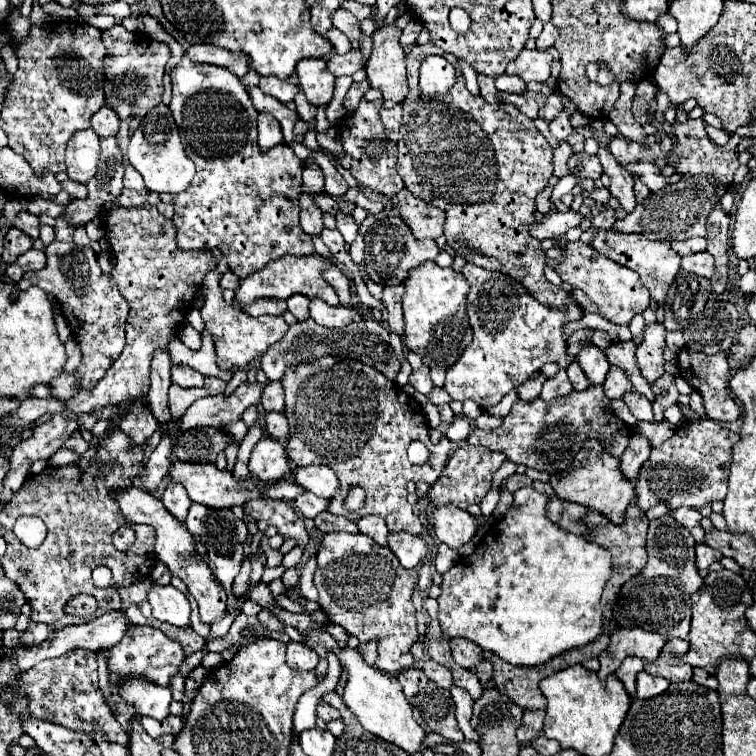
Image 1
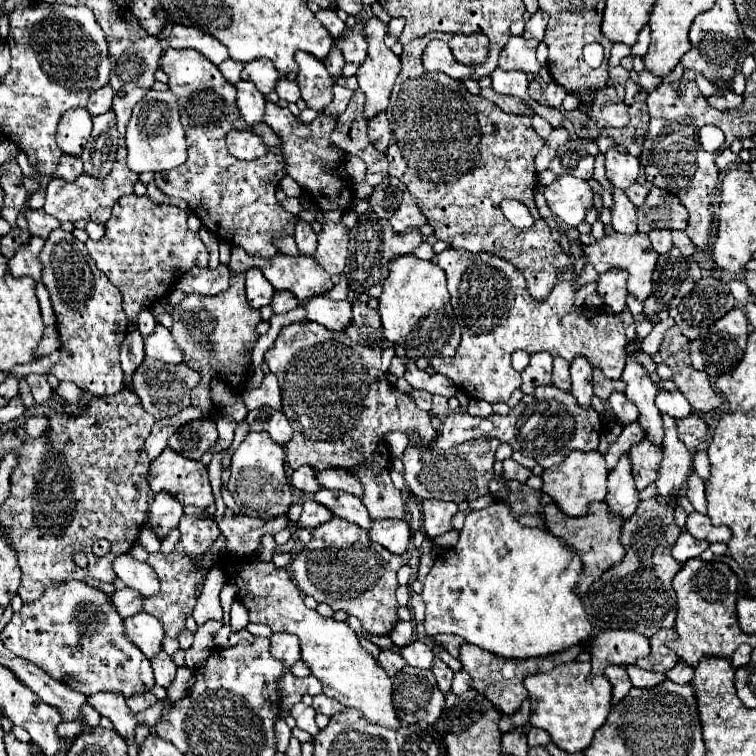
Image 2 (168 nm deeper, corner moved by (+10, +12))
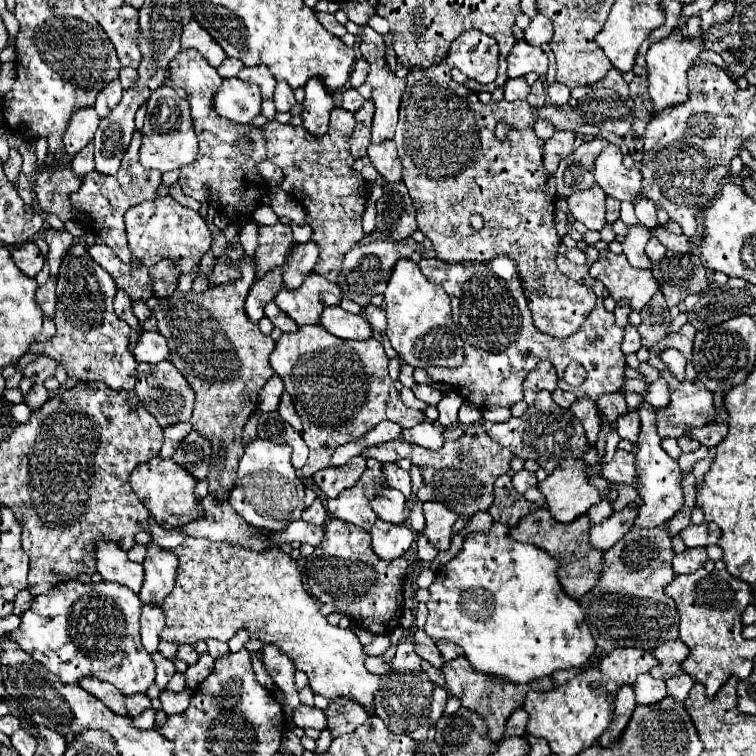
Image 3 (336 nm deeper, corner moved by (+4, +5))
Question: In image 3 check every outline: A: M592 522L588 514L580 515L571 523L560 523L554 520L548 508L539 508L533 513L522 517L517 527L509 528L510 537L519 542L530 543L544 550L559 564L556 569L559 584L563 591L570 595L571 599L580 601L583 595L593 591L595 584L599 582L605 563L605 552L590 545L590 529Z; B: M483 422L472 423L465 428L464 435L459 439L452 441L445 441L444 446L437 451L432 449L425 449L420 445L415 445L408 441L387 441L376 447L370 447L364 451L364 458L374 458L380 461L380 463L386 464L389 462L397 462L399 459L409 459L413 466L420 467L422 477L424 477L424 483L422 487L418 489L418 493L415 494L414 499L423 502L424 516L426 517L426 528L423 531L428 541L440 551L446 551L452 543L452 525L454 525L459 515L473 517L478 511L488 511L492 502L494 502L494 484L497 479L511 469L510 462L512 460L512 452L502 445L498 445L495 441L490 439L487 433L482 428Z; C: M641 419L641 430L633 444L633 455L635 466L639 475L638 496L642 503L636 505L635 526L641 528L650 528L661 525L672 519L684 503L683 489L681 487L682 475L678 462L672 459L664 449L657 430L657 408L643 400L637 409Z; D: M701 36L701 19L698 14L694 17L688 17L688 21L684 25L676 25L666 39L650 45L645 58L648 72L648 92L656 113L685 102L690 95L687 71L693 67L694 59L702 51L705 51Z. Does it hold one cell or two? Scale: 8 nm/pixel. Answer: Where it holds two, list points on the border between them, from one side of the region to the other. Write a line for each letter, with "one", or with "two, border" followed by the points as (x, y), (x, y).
A: one
B: two, border (423, 502), (426, 500), (442, 502), (459, 514)
C: one
D: one

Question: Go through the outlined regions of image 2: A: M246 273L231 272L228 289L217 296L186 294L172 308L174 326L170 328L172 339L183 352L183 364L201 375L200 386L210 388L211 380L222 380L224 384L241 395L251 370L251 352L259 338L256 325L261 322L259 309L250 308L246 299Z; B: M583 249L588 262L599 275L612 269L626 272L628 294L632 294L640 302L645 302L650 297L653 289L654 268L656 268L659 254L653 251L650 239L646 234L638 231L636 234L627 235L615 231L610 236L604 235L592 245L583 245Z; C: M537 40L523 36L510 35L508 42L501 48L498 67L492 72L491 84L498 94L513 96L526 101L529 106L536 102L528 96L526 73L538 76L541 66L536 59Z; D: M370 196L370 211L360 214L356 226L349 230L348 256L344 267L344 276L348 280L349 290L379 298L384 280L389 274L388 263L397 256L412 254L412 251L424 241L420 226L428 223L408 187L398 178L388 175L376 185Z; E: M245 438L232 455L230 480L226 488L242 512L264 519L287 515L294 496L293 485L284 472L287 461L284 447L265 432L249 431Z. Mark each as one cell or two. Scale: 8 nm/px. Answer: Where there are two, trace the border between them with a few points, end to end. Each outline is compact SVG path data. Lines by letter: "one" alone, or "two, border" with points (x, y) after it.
A: one
B: one
C: two, border (498, 67), (507, 70), (519, 69), (525, 73)
D: two, border (370, 210), (380, 218), (385, 219), (395, 231), (403, 232), (408, 228), (418, 229)
E: one

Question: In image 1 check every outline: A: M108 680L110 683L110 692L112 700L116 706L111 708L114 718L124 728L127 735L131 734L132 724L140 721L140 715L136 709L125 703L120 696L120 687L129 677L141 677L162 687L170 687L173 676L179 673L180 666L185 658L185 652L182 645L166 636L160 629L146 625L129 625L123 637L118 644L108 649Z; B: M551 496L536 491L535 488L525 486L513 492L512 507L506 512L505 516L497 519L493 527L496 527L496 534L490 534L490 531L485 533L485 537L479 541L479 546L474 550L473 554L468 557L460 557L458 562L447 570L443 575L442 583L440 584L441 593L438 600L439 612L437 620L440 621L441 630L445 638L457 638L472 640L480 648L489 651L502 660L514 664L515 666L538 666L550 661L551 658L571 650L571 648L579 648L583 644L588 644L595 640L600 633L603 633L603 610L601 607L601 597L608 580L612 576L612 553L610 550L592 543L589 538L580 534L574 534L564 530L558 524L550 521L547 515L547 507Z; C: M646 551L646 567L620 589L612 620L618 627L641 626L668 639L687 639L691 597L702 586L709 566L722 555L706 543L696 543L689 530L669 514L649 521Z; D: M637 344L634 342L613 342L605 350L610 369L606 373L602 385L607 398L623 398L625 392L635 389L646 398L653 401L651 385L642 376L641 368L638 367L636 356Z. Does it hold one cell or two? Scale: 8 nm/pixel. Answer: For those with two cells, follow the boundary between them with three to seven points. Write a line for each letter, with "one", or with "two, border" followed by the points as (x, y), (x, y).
A: one
B: one
C: two, border (696, 543), (694, 545), (694, 563), (703, 574)
D: two, border (611, 365), (617, 365), (627, 374), (633, 388)

